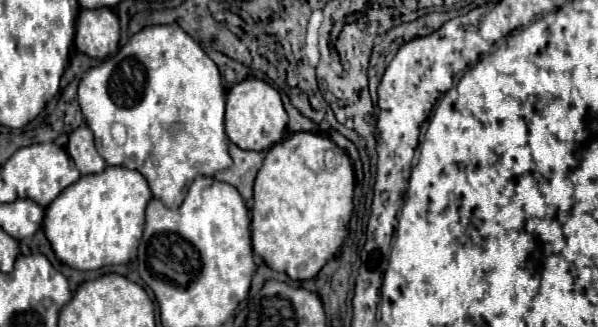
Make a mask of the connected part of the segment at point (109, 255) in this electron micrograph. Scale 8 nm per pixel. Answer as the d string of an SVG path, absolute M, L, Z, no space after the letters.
M107 166L99 174L81 176L75 184L65 188L57 200L53 200L45 210L45 236L51 242L55 256L71 268L77 270L97 270L109 264L127 264L137 258L137 246L145 226L145 208L153 198L147 180L137 172L125 166Z

